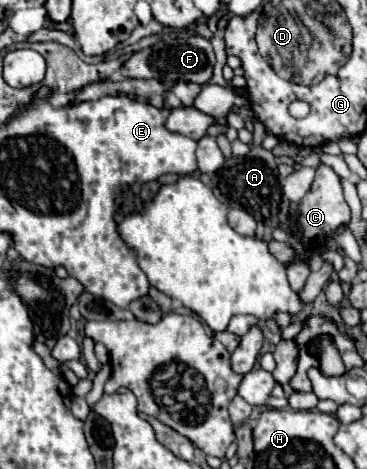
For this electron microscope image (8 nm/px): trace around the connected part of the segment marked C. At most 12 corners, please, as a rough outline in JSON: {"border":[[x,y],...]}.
{"border":[[316,168],[308,194],[290,204],[294,238],[320,250],[350,222],[340,176]]}

